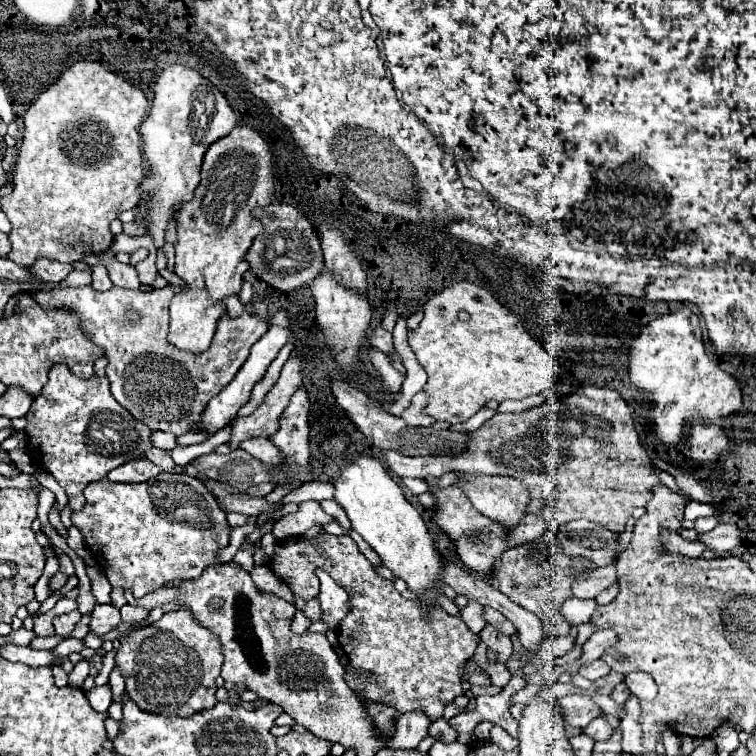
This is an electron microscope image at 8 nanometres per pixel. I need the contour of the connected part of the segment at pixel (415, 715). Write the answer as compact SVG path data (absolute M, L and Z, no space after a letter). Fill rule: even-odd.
M422 709L408 711L396 719L396 731L390 739L390 749L414 749L428 735L430 719Z

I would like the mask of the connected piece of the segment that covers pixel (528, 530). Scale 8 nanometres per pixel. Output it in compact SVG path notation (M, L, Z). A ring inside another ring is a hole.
M528 514L521 523L509 533L508 548L523 545L542 536L548 530L543 518L536 514Z

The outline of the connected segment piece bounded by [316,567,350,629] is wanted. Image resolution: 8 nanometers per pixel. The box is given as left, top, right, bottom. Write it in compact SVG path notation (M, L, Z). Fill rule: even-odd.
M322 567L316 569L320 579L320 605L322 605L322 621L328 623L330 629L336 629L338 621L350 613L350 595L342 589Z

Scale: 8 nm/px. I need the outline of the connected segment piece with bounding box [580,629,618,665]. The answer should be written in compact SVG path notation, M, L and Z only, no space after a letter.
M602 629L602 631L596 631L590 635L590 639L584 643L584 649L582 649L582 663L588 665L596 659L600 659L604 655L604 651L612 645L618 643L618 635L610 629Z

